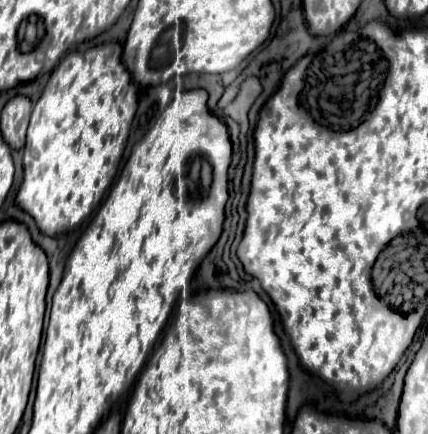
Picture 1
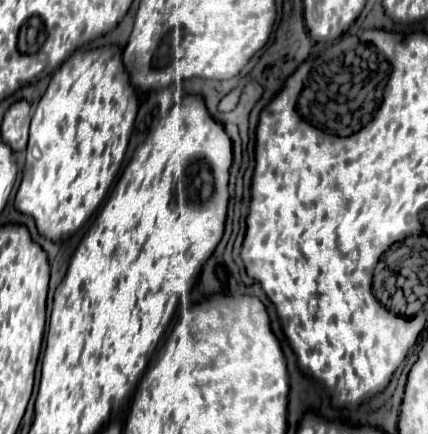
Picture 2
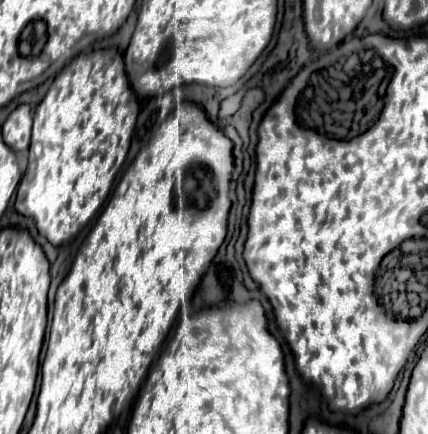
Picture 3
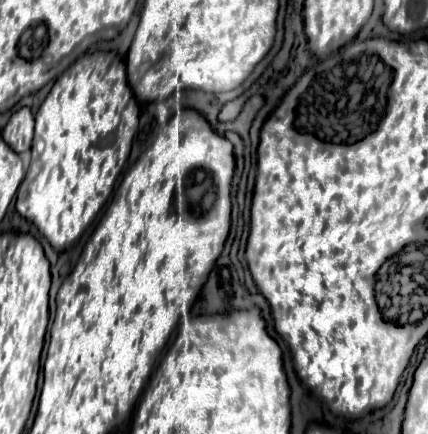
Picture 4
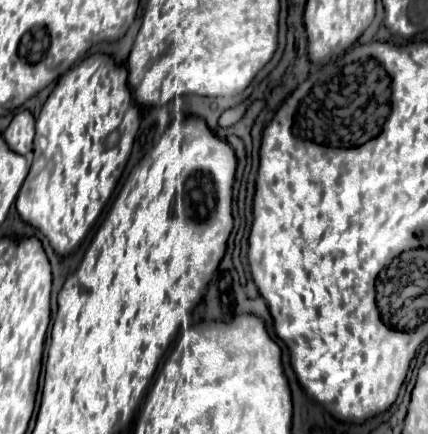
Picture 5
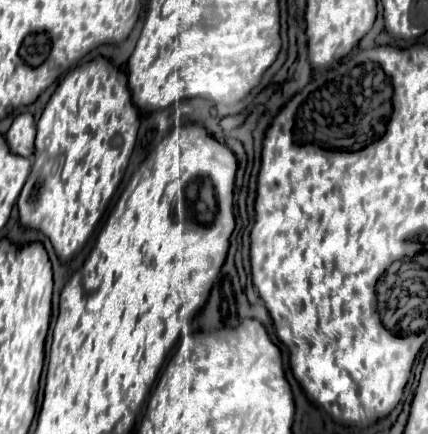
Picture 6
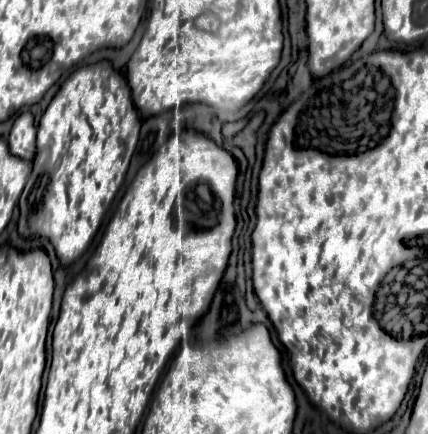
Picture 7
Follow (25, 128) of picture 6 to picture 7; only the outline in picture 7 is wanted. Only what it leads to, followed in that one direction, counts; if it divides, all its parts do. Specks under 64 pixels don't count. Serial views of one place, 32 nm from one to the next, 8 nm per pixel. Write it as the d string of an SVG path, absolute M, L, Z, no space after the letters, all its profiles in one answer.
M24 112L16 118L10 138L8 138L8 146L10 152L22 160L32 160L36 154L36 126L34 126L34 118L30 112Z

